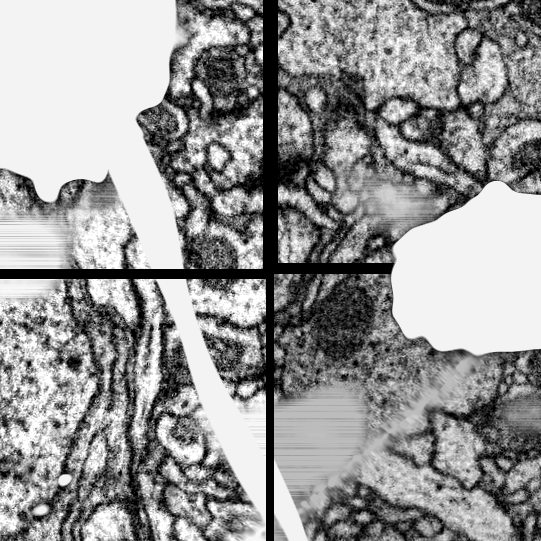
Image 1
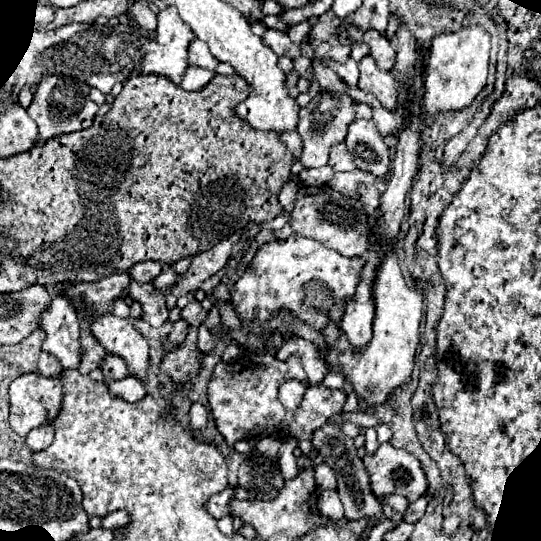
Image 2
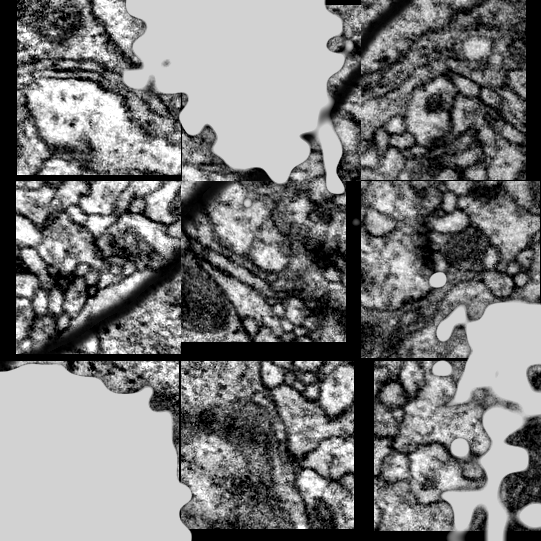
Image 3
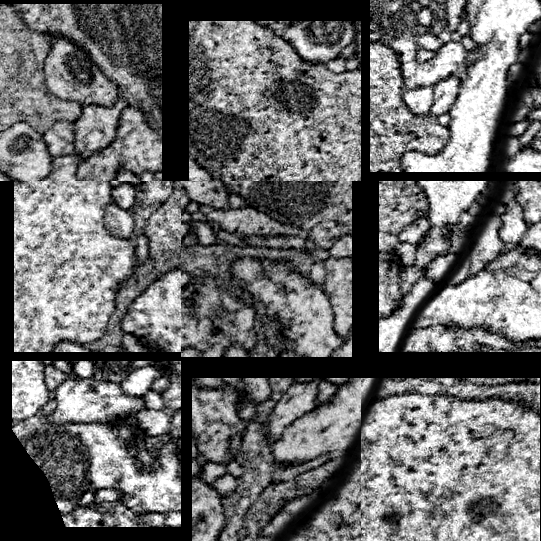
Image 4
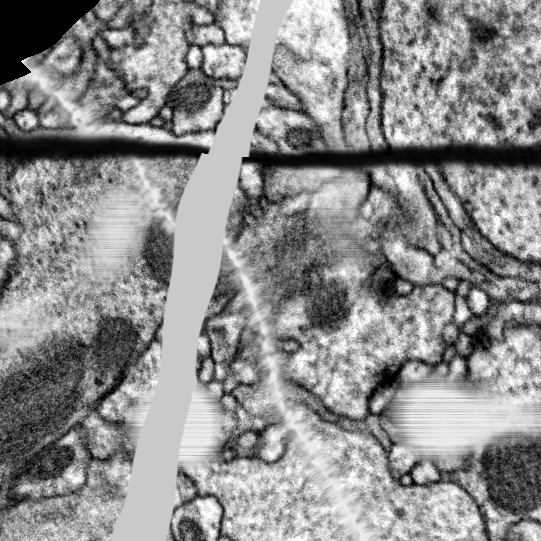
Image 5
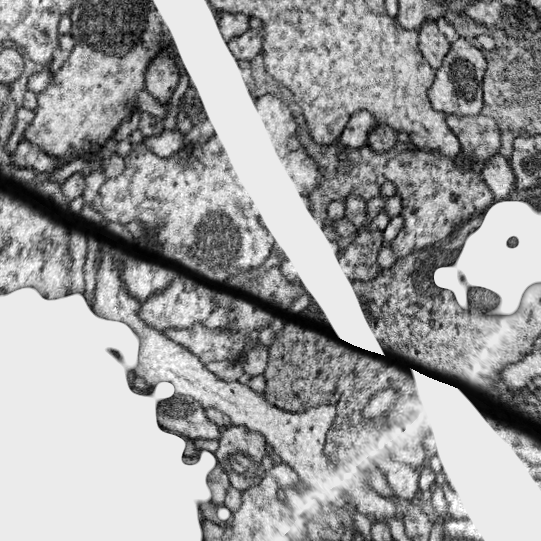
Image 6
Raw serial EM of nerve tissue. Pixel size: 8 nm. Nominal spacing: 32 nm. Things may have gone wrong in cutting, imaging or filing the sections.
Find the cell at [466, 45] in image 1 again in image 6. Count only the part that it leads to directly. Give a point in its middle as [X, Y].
[432, 45]

